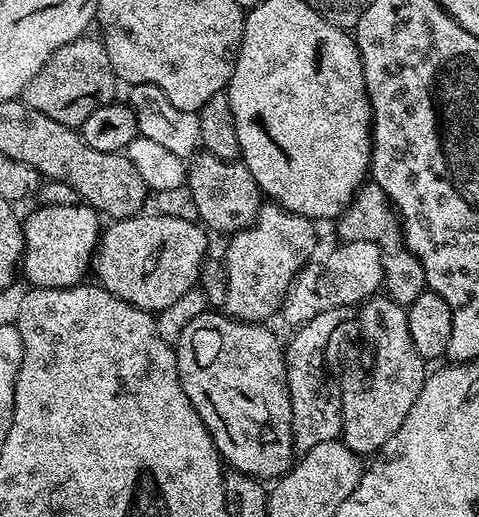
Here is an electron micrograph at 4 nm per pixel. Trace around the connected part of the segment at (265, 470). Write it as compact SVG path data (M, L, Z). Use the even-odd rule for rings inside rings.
M207 311L184 327L176 346L182 390L210 432L219 457L235 472L264 481L280 477L296 461L286 354L283 342L278 342L270 327L266 323L235 321L222 311Z

